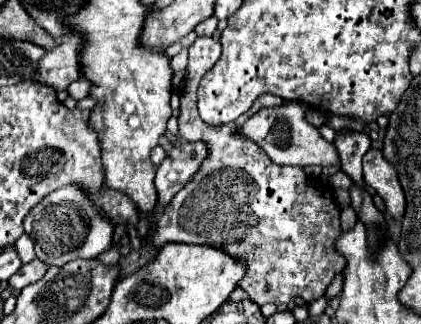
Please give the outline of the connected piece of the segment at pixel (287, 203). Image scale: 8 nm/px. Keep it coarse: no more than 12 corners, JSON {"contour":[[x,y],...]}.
{"contour":[[221,43],[189,47],[179,131],[207,159],[153,245],[243,261],[257,305],[313,303],[345,259],[339,209],[301,167],[197,113]]}

